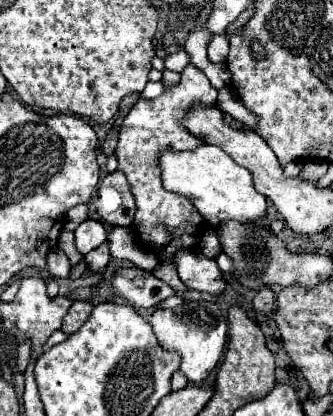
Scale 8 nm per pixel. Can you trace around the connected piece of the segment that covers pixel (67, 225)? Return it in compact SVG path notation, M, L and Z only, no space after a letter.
M88 203L78 205L74 209L70 209L64 217L63 228L69 231L74 231L84 219L88 217Z

